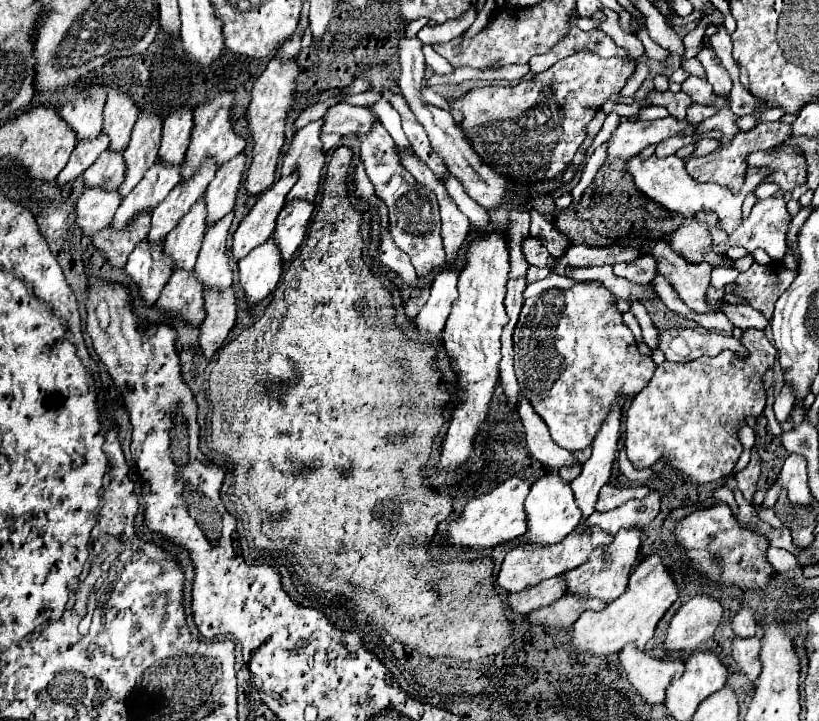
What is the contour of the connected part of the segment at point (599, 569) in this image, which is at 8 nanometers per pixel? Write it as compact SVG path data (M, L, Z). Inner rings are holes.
M640 527L618 531L618 535L614 537L614 541L610 545L594 549L594 553L590 555L590 559L584 565L564 573L566 591L574 591L576 595L582 595L582 597L598 597L606 603L618 599L624 593L626 585L628 585L630 569L636 563L638 549L640 549L640 537L642 537Z

